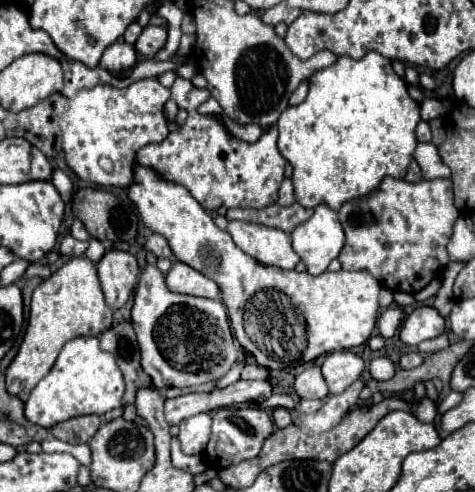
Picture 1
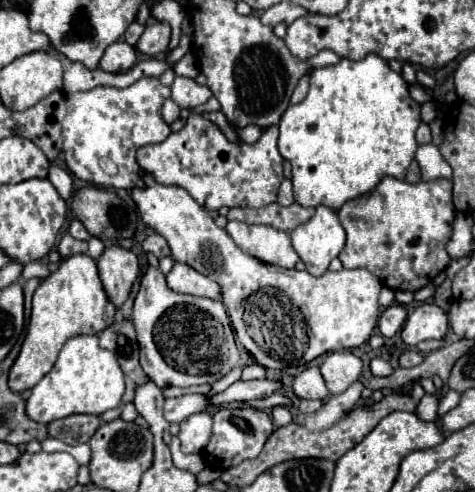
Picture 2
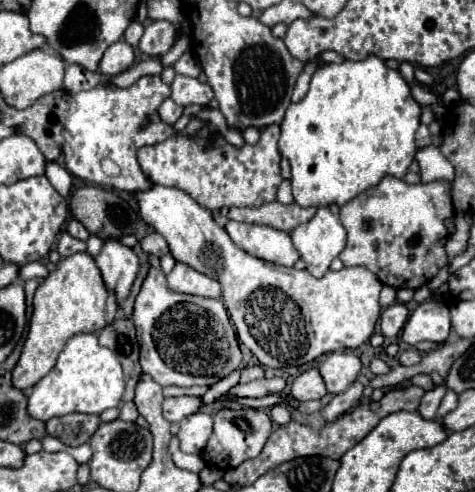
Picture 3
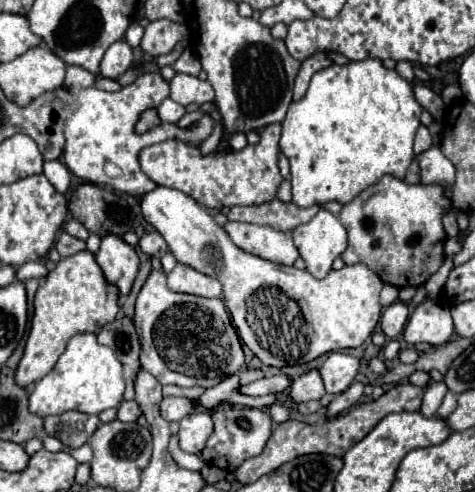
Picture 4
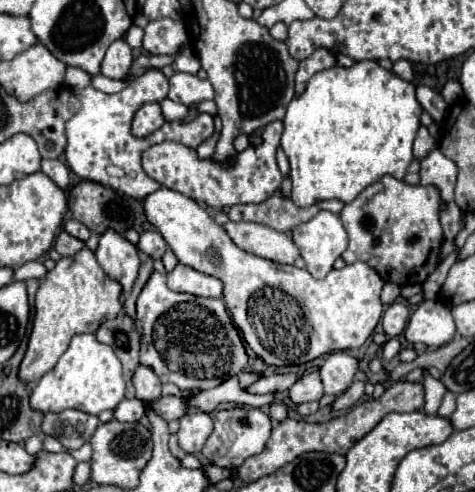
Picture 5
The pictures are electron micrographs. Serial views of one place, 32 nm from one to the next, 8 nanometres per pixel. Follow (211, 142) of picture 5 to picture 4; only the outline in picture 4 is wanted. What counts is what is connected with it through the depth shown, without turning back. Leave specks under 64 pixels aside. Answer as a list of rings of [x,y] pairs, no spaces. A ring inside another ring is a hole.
[[[216,123],[213,129],[213,133],[200,145],[200,152],[203,155],[210,154],[215,151],[215,148],[219,145],[222,138],[222,125]]]

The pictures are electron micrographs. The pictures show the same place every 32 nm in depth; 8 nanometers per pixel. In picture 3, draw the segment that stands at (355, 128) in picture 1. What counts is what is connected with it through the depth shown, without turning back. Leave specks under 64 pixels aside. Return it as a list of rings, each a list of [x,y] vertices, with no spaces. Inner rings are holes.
[[[368,56],[366,60],[360,60],[360,62],[352,62],[352,60],[344,60],[342,64],[326,64],[326,66],[320,66],[314,76],[312,76],[312,82],[310,82],[310,90],[308,94],[296,102],[296,104],[290,104],[288,110],[286,110],[286,116],[280,124],[282,128],[282,136],[278,140],[278,148],[280,148],[280,154],[284,158],[290,160],[290,166],[292,166],[292,194],[294,194],[294,202],[300,204],[300,206],[328,206],[328,204],[338,204],[338,206],[344,206],[346,202],[350,202],[354,196],[358,196],[360,192],[364,192],[366,188],[370,186],[376,186],[384,176],[396,176],[396,178],[404,178],[406,176],[406,170],[408,166],[412,164],[414,160],[414,154],[416,154],[416,144],[414,144],[414,134],[420,126],[420,104],[412,98],[412,92],[410,92],[410,84],[396,72],[396,70],[390,70],[386,68],[384,60],[376,58],[376,56]]]

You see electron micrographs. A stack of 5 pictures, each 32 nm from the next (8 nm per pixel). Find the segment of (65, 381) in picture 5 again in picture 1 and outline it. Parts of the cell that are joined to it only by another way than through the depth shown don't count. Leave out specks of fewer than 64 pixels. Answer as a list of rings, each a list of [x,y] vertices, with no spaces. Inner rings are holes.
[[[78,336],[64,344],[52,370],[34,386],[26,400],[24,414],[30,422],[50,428],[56,422],[82,414],[102,416],[104,412],[122,406],[122,394],[124,378],[116,358],[98,346],[96,336]]]

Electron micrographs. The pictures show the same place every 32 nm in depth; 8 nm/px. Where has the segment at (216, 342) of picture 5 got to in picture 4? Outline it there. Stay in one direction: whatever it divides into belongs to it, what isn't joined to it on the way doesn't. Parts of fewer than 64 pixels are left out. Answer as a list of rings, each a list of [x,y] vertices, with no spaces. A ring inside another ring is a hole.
[[[152,270],[144,282],[138,300],[134,324],[140,336],[140,364],[152,372],[160,384],[176,384],[182,388],[212,388],[224,378],[236,374],[244,362],[240,338],[220,298],[202,298],[178,294],[166,286],[166,274]]]

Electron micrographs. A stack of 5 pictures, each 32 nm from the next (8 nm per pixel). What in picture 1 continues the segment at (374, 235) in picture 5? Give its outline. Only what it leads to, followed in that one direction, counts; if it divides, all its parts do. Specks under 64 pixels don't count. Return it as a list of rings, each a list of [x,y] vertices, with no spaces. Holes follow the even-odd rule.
[[[386,176],[374,192],[348,200],[338,210],[338,218],[346,234],[346,244],[338,256],[342,268],[368,270],[392,292],[416,294],[438,278],[450,262],[446,244],[458,218],[452,180],[420,180],[410,184]]]

